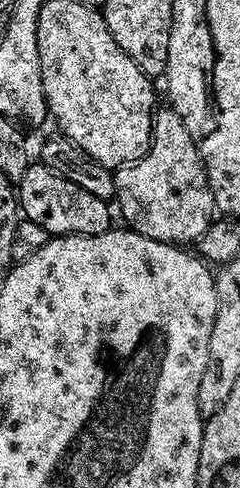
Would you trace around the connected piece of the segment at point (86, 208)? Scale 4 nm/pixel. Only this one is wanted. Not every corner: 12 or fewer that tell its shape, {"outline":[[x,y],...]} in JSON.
{"outline":[[44,164],[17,182],[21,216],[55,237],[112,228],[111,206]]}

